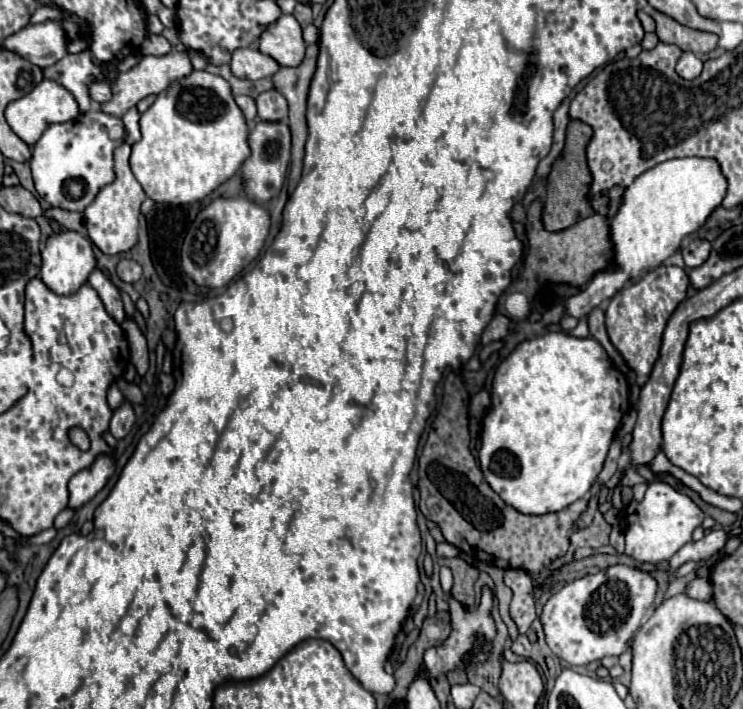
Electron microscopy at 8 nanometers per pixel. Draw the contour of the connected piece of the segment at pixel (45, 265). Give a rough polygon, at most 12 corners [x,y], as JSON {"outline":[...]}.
{"outline":[[62,228],[46,240],[40,278],[74,294],[96,268],[92,242]]}

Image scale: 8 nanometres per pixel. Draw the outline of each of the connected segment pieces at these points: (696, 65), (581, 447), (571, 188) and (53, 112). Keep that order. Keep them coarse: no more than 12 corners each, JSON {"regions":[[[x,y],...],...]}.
{"regions":[[[684,52],[676,72],[694,80],[702,72],[702,60],[692,52]],[[594,338],[498,366],[480,468],[522,514],[602,472],[630,388]],[[572,120],[548,176],[542,220],[560,232],[594,214],[586,146],[592,128]],[[54,80],[10,102],[6,120],[28,146],[48,124],[74,120],[74,96]]]}

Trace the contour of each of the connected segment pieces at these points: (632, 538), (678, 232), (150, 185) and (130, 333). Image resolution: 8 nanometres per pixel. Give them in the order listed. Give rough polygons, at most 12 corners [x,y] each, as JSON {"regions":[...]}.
{"regions":[[[666,482],[624,510],[626,554],[670,560],[702,510]],[[674,158],[624,190],[614,270],[564,304],[582,318],[660,266],[722,204],[716,160]],[[194,70],[140,118],[148,198],[192,204],[250,156],[232,86]],[[134,320],[122,324],[138,376],[148,372],[146,338]]]}

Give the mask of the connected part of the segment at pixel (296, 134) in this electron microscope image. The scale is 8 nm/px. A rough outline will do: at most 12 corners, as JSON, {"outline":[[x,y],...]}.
{"outline":[[318,44],[296,68],[272,76],[290,106],[292,166],[288,192],[302,176],[308,138],[306,100],[316,72]]}

